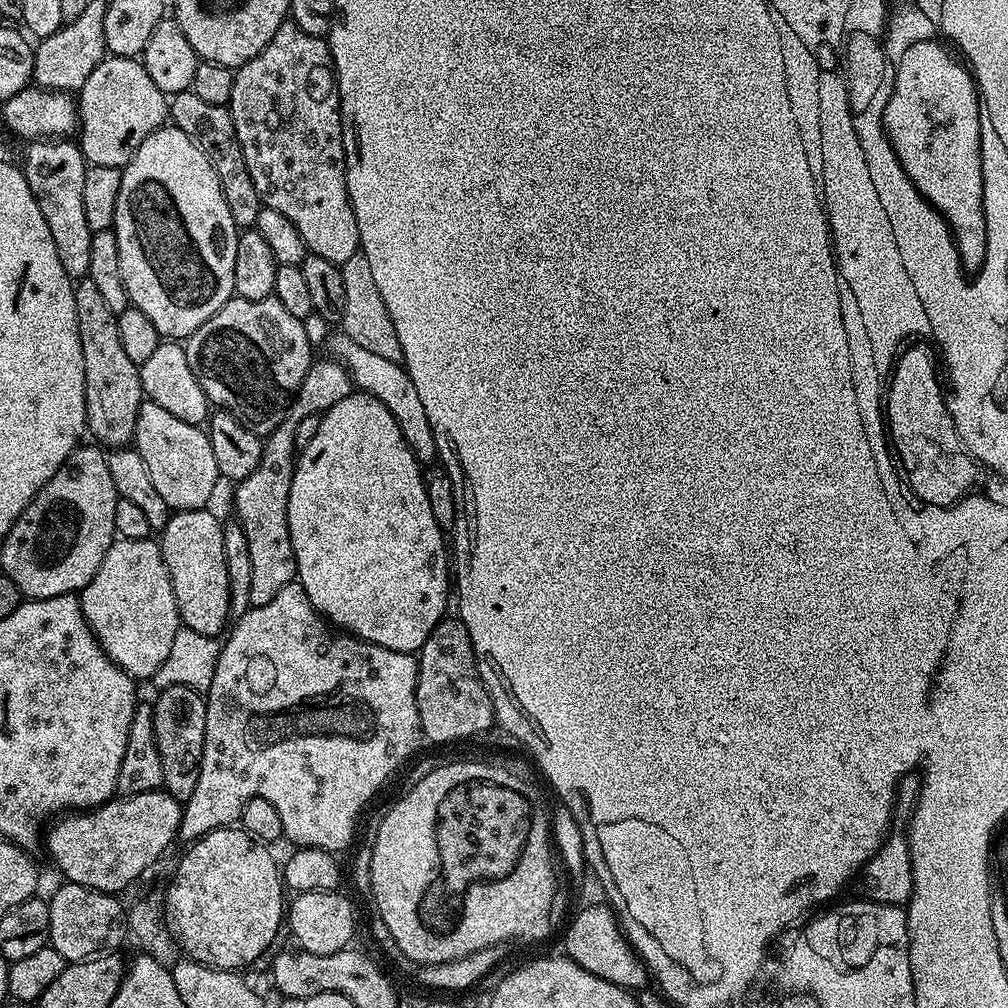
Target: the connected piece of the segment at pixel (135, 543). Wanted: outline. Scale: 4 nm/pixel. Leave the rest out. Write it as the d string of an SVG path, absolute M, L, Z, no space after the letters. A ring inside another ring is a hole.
M155 539L113 540L110 550L106 550L106 558L102 558L102 566L98 566L98 574L90 578L88 585L79 593L78 599L82 614L88 619L92 633L102 650L127 676L137 681L147 681L160 669L162 662L166 660L166 654L170 652L174 634L182 625L174 598L174 586L170 582L168 567L160 553L160 545Z

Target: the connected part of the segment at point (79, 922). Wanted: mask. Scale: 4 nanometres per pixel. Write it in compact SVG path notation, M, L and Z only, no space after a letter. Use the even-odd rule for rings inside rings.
M67 882L61 885L48 900L48 944L58 950L58 954L62 954L66 962L91 960L93 956L115 953L116 947L125 943L125 905L120 905L115 895L106 892Z

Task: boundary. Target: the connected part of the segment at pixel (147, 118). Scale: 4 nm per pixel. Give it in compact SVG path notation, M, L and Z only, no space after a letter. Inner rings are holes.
M109 55L78 89L78 143L85 161L123 169L148 135L165 127L168 102L139 59Z

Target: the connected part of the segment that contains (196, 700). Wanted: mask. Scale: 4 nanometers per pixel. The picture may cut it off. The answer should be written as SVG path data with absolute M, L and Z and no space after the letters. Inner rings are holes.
M186 686L162 688L155 695L156 700L151 701L152 721L154 722L154 738L162 762L162 778L164 779L162 788L163 791L169 792L175 800L183 802L190 798L190 794L194 794L194 786L198 786L198 774L206 738L206 700L201 693Z

